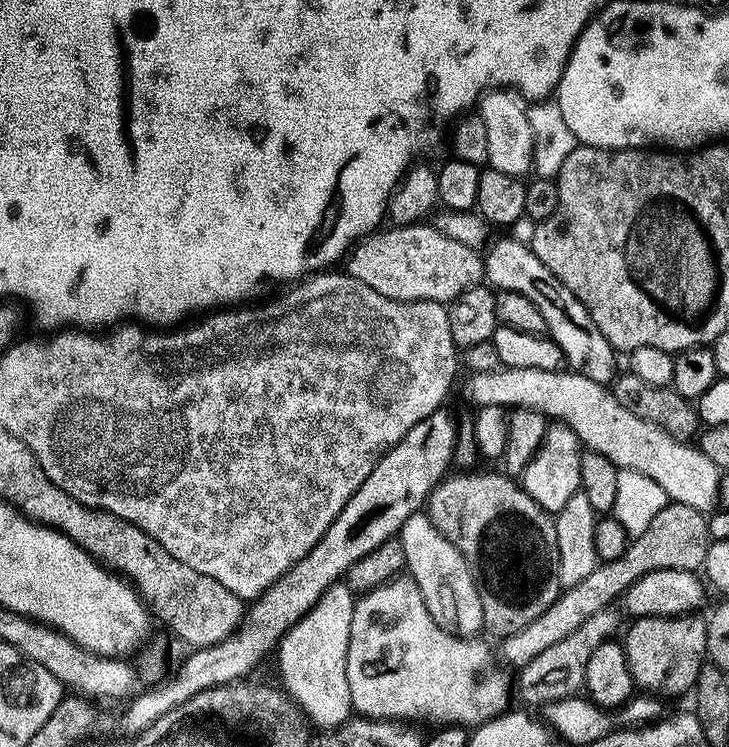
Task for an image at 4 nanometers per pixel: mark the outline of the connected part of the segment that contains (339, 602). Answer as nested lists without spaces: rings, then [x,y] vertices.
[[[347,583],[331,584],[320,600],[292,628],[284,633],[278,645],[283,687],[300,705],[304,715],[320,730],[331,730],[345,724],[353,715],[350,682],[346,682],[346,654],[350,646],[350,622],[354,593]]]

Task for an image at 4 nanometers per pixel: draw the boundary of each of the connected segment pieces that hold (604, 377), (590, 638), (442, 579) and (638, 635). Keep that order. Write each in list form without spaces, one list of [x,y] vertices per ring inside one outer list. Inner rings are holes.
[[[502,238],[487,247],[484,254],[485,279],[487,283],[499,291],[518,292],[534,302],[546,321],[547,335],[562,349],[567,365],[586,378],[608,386],[618,376],[616,351],[610,346],[605,335],[594,325],[589,311],[582,302],[563,286],[560,279],[543,266],[541,260],[534,255],[527,243],[520,243],[512,238]]]
[[[607,606],[586,622],[574,630],[574,634],[566,634],[562,642],[554,642],[554,646],[546,646],[538,658],[534,658],[525,668],[519,669],[518,675],[514,680],[514,692],[518,697],[521,696],[528,704],[537,704],[543,706],[561,700],[567,696],[577,695],[584,688],[584,675],[586,674],[586,662],[598,646],[602,646],[605,641],[613,639],[617,634],[616,627],[620,620],[616,617],[615,607]]]
[[[424,512],[411,515],[404,522],[398,538],[402,542],[407,573],[421,590],[430,616],[440,628],[455,636],[475,637],[479,633],[477,631],[483,629],[481,596],[461,552],[434,527]]]
[[[700,614],[679,616],[642,616],[633,619],[628,633],[622,637],[626,662],[630,666],[632,683],[641,693],[657,698],[680,696],[683,692],[691,693],[696,687],[696,679],[701,668],[705,667],[708,651],[706,650],[705,617]]]

